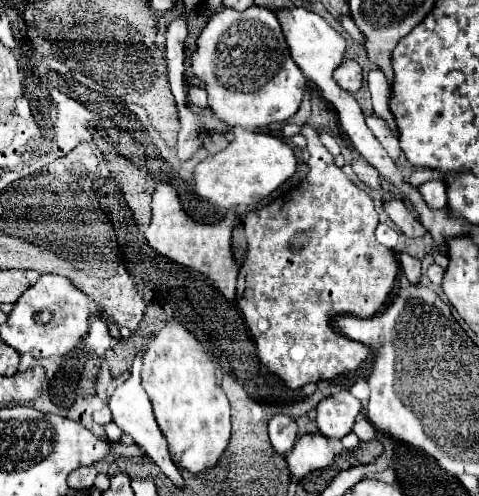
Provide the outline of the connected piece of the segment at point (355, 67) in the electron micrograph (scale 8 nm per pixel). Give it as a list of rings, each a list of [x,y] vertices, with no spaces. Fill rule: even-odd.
[[[343,61],[343,63],[339,65],[339,69],[335,69],[333,77],[335,77],[337,85],[339,85],[341,89],[349,91],[349,93],[355,93],[355,91],[361,89],[361,81],[363,81],[363,77],[361,77],[361,67],[359,67],[359,63],[355,63],[355,61]]]

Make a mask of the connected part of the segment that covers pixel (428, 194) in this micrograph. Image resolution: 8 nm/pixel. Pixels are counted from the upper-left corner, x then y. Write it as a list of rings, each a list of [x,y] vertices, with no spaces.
[[[427,181],[419,187],[419,191],[431,207],[439,209],[439,207],[447,205],[447,193],[445,193],[445,183],[443,181]]]

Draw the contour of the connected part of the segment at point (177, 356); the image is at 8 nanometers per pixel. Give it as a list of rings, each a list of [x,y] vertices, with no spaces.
[[[165,323],[149,349],[141,367],[141,383],[147,391],[155,421],[167,439],[175,467],[189,473],[203,473],[217,465],[231,439],[229,401],[215,381],[215,365],[193,333],[181,323]]]

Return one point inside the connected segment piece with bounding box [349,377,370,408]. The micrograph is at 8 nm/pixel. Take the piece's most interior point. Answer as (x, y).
(360, 389)

